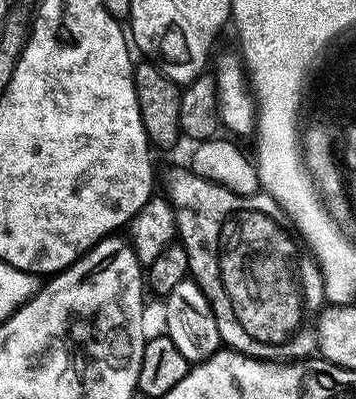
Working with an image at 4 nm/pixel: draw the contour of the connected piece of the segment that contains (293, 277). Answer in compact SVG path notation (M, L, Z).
M177 166L174 170L169 170L165 174L165 190L164 197L168 198L169 203L173 205L173 209L177 212L177 232L179 235L180 245L184 246L187 252L187 260L189 261L189 273L192 280L206 294L207 300L213 309L215 320L218 324L218 332L222 343L230 350L238 350L241 354L249 354L252 358L264 358L266 360L304 360L317 350L317 328L312 321L305 322L305 318L309 320L316 319L326 305L325 285L321 279L321 269L317 267L316 258L306 257L305 266L301 266L301 250L303 254L303 246L299 241L299 235L293 228L293 224L287 217L283 207L277 203L276 197L269 192L258 192L251 196L243 196L231 192L227 188L223 188L214 182L208 182L205 178L200 178L198 174L184 166Z

